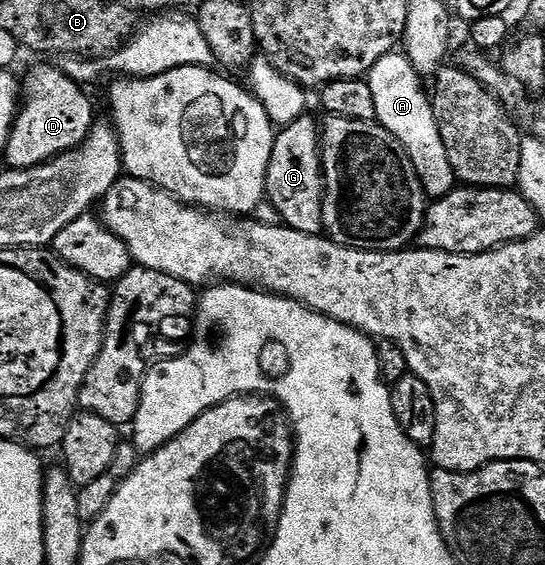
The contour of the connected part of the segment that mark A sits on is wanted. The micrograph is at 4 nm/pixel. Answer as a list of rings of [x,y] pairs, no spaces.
[[[390,53],[384,55],[375,65],[367,76],[367,82],[371,89],[371,97],[375,97],[376,122],[382,127],[386,127],[392,135],[397,138],[399,145],[407,153],[419,181],[423,185],[426,196],[430,200],[441,199],[458,186],[459,180],[457,174],[451,169],[451,157],[447,157],[447,145],[443,145],[443,137],[439,133],[439,125],[435,121],[433,112],[433,101],[430,92],[425,91],[422,76],[418,75],[417,70],[411,65],[409,58],[403,53]]]

